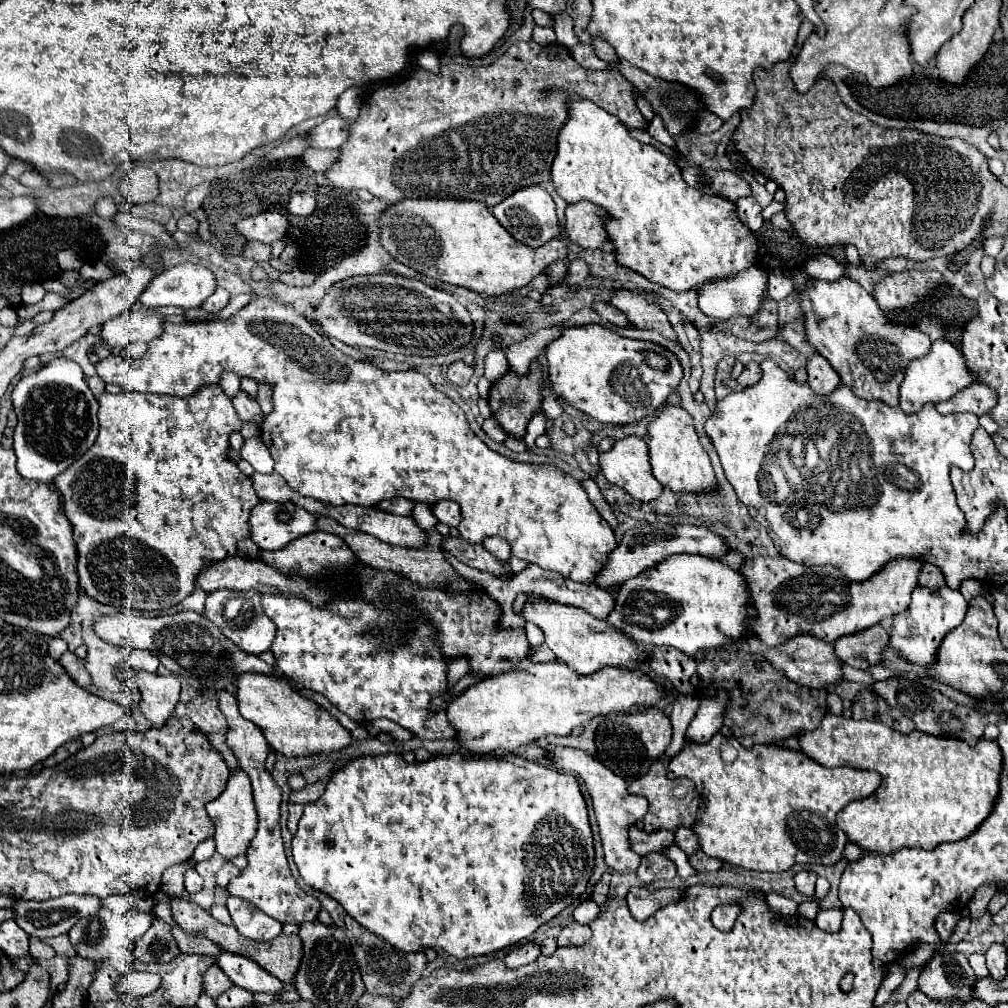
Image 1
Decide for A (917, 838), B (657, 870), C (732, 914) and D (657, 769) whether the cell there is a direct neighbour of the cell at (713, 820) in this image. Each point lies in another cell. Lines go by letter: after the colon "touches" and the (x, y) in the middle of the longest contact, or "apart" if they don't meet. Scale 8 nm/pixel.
A: touches (851, 801)
B: apart
C: apart
D: touches (695, 788)

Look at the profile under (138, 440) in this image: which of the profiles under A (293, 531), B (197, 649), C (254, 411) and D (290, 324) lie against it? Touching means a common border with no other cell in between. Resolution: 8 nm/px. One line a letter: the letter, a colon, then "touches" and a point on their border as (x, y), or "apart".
A: touches (249, 517)
B: touches (144, 612)
C: touches (235, 411)
D: touches (170, 394)

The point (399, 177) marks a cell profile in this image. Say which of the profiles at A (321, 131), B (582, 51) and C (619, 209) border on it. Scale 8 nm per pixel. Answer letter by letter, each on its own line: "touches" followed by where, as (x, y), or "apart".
A: touches (347, 135)
B: touches (583, 66)
C: touches (566, 118)

